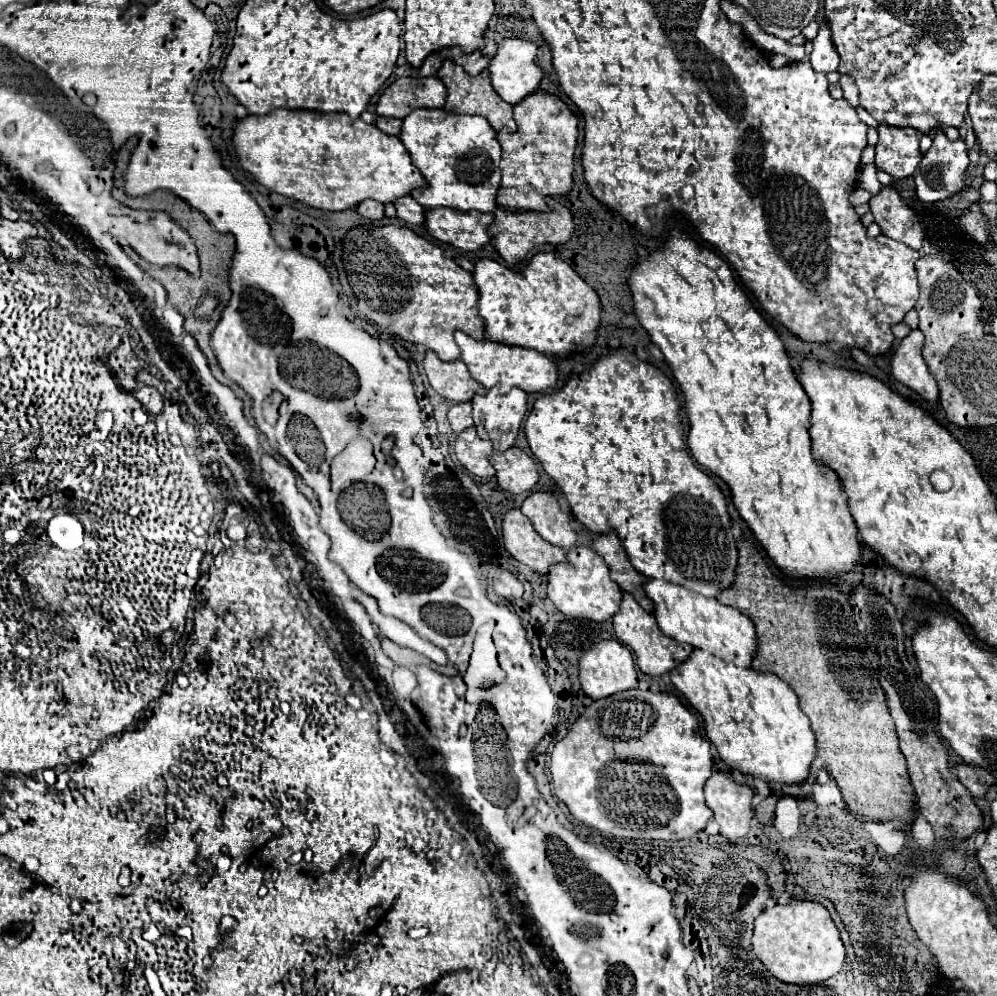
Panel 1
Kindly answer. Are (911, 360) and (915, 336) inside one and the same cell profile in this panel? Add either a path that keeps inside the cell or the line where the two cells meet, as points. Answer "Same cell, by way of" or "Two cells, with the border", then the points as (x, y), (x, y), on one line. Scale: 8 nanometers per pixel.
Same cell, by way of (913, 348)

